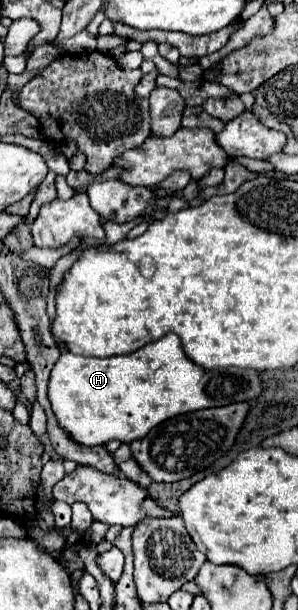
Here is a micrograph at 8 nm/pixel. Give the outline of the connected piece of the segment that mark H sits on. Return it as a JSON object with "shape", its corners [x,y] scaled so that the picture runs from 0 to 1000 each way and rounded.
{"shape":[[[560,548],[419,584],[292,587],[211,577],[158,630],[158,652],[198,698],[272,731],[332,731],[366,721],[433,728],[581,682],[842,656],[869,643],[876,623],[856,607],[688,607],[621,584],[587,548]]]}

